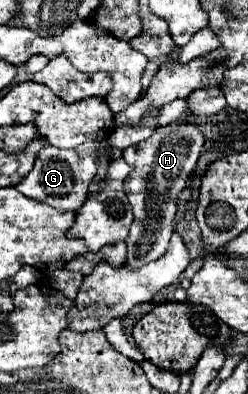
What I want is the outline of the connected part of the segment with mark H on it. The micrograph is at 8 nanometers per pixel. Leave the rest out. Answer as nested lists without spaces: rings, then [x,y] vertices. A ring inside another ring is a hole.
[[[172,122],[158,128],[148,140],[124,150],[124,160],[134,166],[134,172],[124,182],[124,192],[134,208],[134,224],[130,228],[126,246],[126,266],[130,270],[142,268],[144,264],[158,260],[170,242],[174,232],[172,218],[176,214],[176,198],[184,190],[188,174],[194,170],[204,146],[204,134],[196,122]]]

